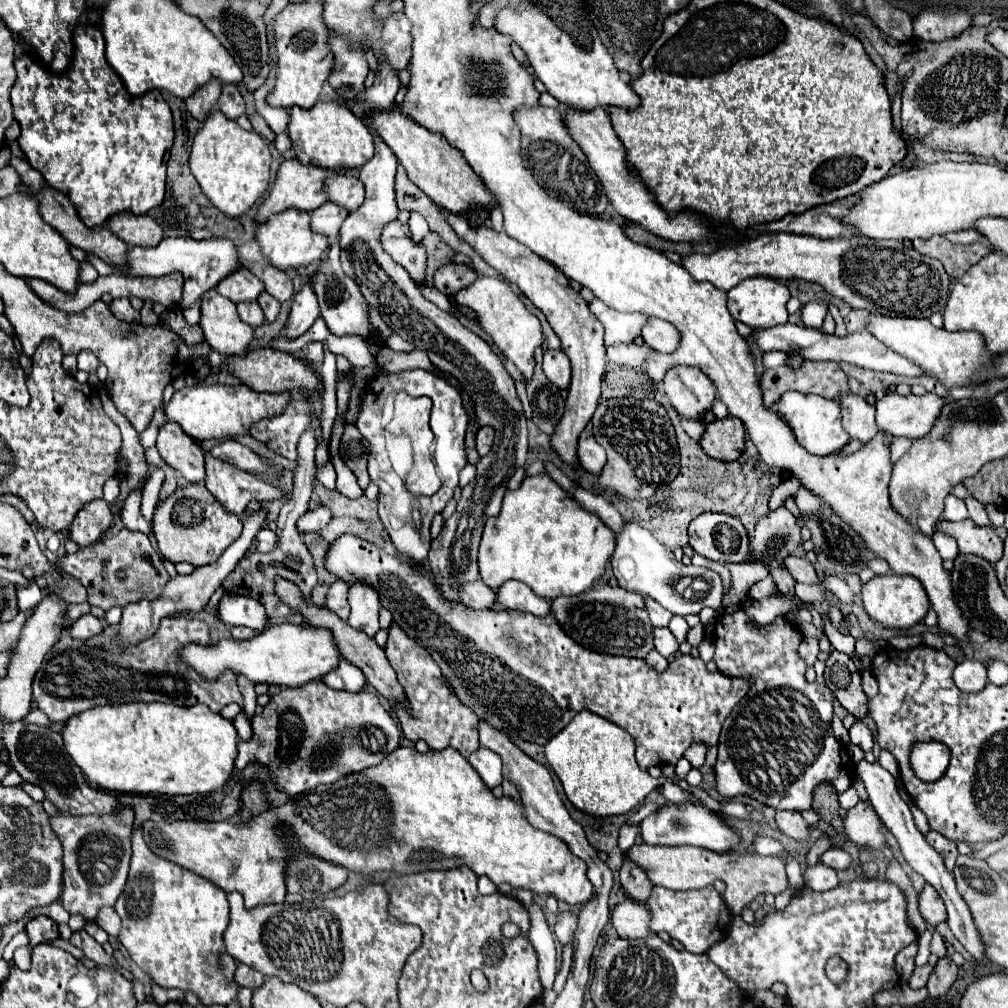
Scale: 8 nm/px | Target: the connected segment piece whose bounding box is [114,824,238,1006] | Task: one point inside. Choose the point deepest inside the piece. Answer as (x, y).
(173, 921)

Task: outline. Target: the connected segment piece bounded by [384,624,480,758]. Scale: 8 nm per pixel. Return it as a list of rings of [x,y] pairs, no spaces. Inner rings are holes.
[[[390,624],[390,634],[388,634],[388,642],[384,646],[384,652],[386,652],[392,668],[396,670],[398,682],[402,684],[402,688],[408,696],[408,704],[410,704],[410,710],[392,706],[392,710],[396,712],[396,716],[402,724],[404,736],[412,742],[426,740],[426,744],[432,750],[454,748],[464,758],[468,758],[472,752],[476,752],[480,746],[478,744],[478,716],[458,700],[458,696],[452,692],[448,680],[442,676],[442,670],[430,658],[430,654],[416,640],[406,636],[398,624]]]

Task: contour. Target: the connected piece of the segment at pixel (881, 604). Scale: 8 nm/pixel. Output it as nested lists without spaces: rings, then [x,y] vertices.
[[[898,574],[874,576],[870,582],[866,582],[862,586],[862,602],[864,602],[864,610],[872,620],[880,622],[886,628],[902,628],[902,630],[918,624],[930,610],[928,596],[920,580],[912,576],[898,576]]]

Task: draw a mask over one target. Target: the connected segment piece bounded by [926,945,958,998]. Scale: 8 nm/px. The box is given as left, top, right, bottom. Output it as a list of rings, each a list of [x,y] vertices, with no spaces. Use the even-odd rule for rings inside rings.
[[[946,945],[947,955],[944,958],[938,960],[936,964],[936,970],[932,972],[926,988],[928,988],[928,996],[930,998],[940,998],[948,992],[948,988],[954,984],[956,980],[956,974],[958,974],[958,966],[954,964],[952,955],[955,949],[952,945]]]

